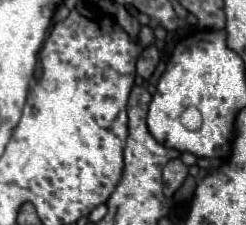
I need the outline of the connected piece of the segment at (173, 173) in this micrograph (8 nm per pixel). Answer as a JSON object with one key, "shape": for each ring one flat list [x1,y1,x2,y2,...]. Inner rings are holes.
{"shape":[[172,159,164,167,164,195,172,197,188,175,188,167,180,159]]}

